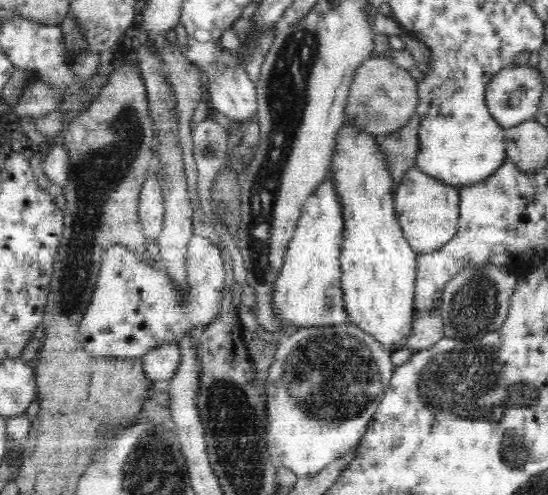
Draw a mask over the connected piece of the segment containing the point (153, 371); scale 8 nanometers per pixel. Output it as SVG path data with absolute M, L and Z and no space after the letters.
M174 342L157 345L142 356L146 376L158 385L166 385L167 380L179 366L180 360L180 348Z

